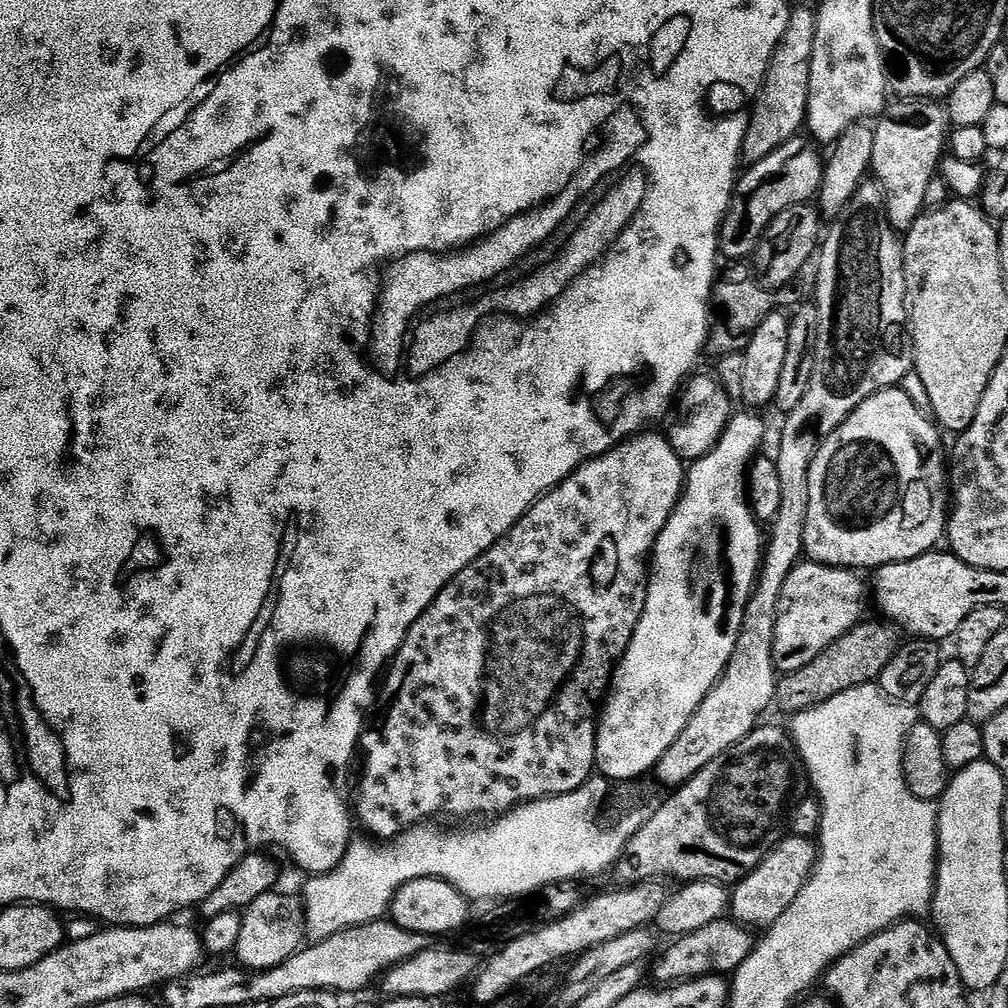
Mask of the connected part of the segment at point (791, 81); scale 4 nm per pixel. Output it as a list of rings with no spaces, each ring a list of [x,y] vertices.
[[[791,9],[788,25],[782,34],[772,60],[760,84],[751,105],[748,117],[748,129],[744,134],[742,156],[745,161],[755,162],[766,158],[766,154],[775,150],[780,144],[792,139],[805,127],[808,108],[808,70],[812,57],[816,17],[813,9]]]

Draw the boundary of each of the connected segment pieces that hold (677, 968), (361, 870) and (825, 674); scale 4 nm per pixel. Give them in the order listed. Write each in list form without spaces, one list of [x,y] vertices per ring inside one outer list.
[[[721,918],[694,931],[675,939],[654,966],[654,978],[659,985],[670,986],[697,980],[703,976],[730,974],[741,967],[744,957],[742,950],[743,929],[733,921]]]
[[[395,839],[379,846],[380,848],[376,850],[375,846],[368,842],[351,841],[340,864],[334,871],[307,879],[310,881],[304,888],[304,926],[311,943],[324,941],[344,929],[368,924],[370,921],[385,917],[393,897],[401,888],[398,884],[392,884],[392,868],[396,868],[396,860],[400,860],[400,856],[396,856],[396,848],[400,848],[400,842]]]
[[[879,619],[854,625],[849,632],[842,634],[842,638],[826,646],[814,662],[806,662],[802,670],[783,673],[776,682],[775,707],[780,707],[787,714],[805,712],[807,708],[817,708],[822,702],[834,698],[834,694],[842,694],[842,690],[879,681],[882,670],[890,658],[894,658],[902,643],[901,629],[887,619]]]

